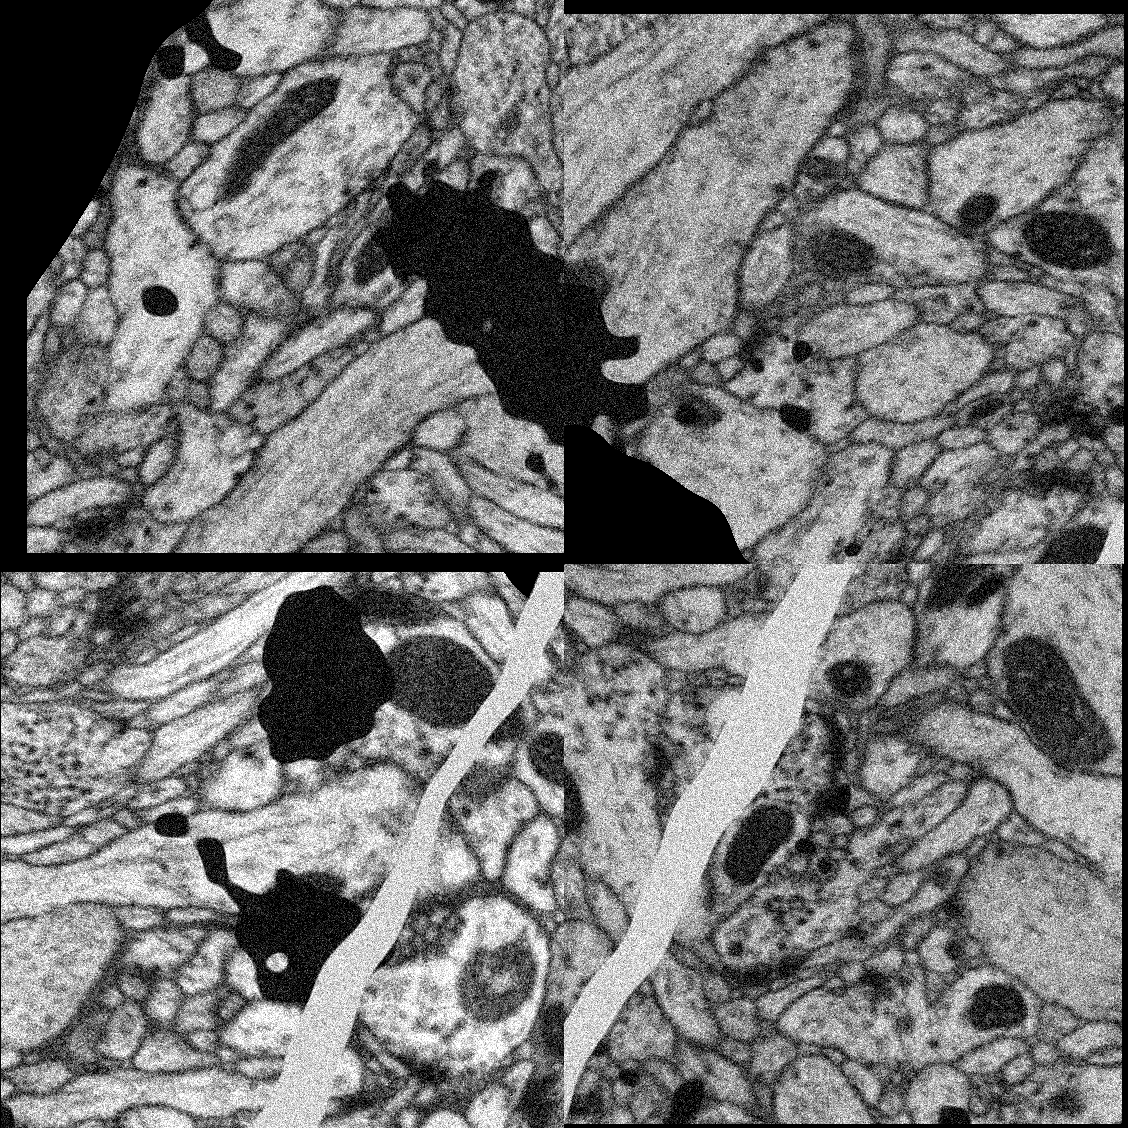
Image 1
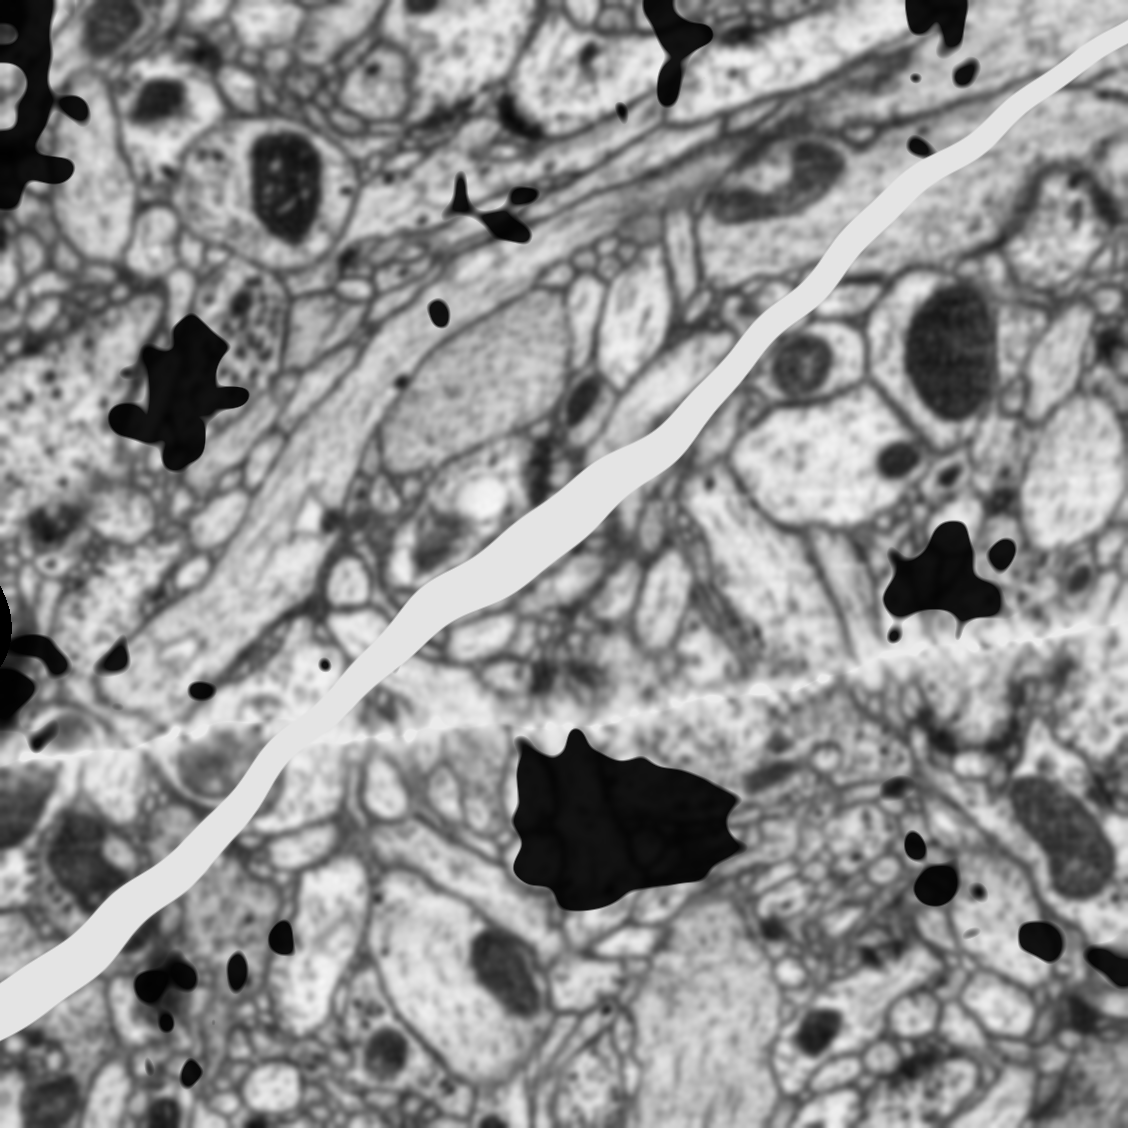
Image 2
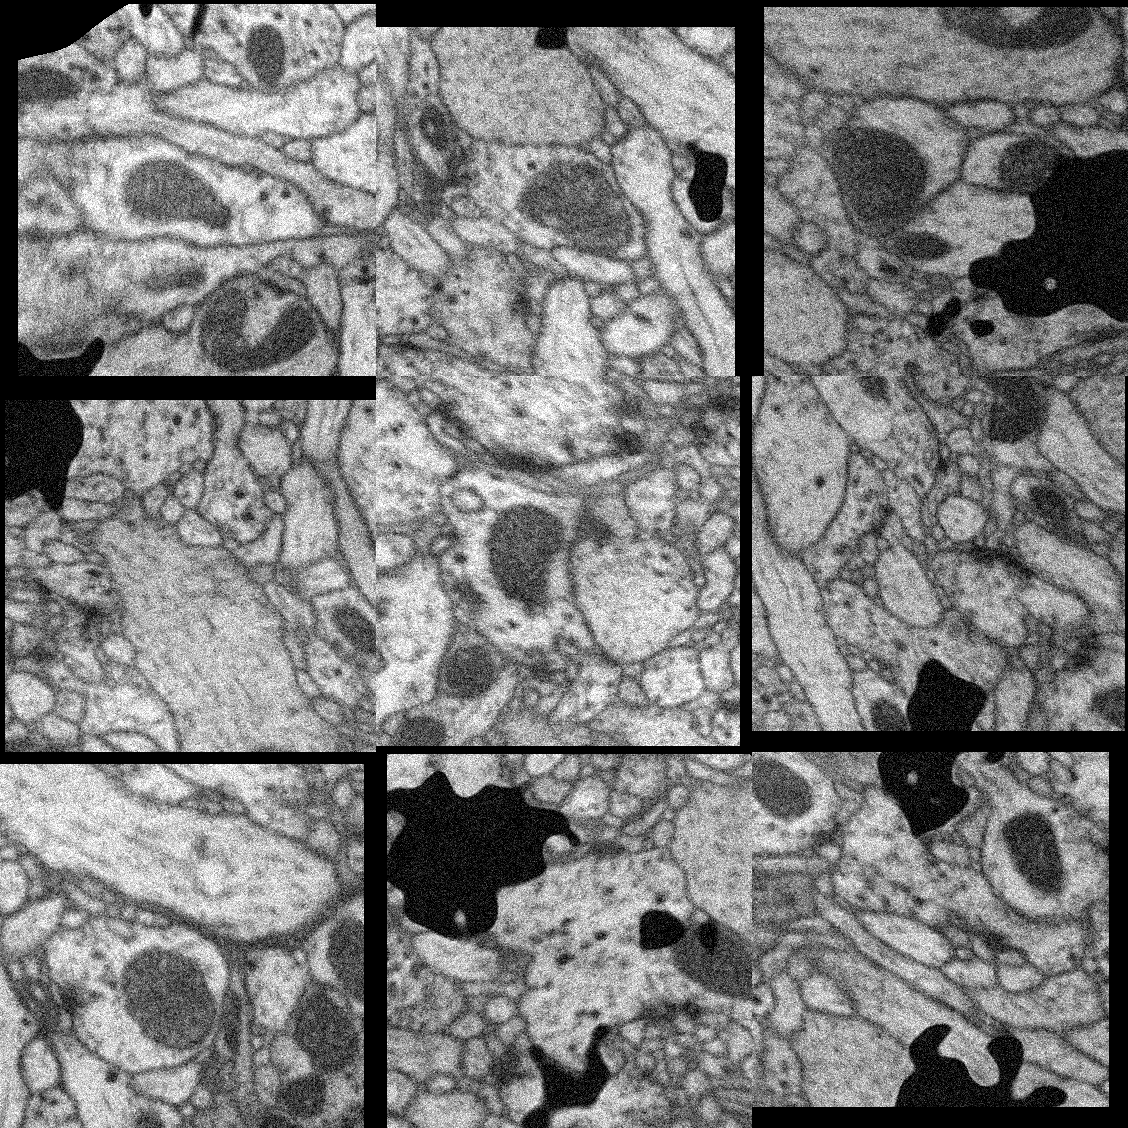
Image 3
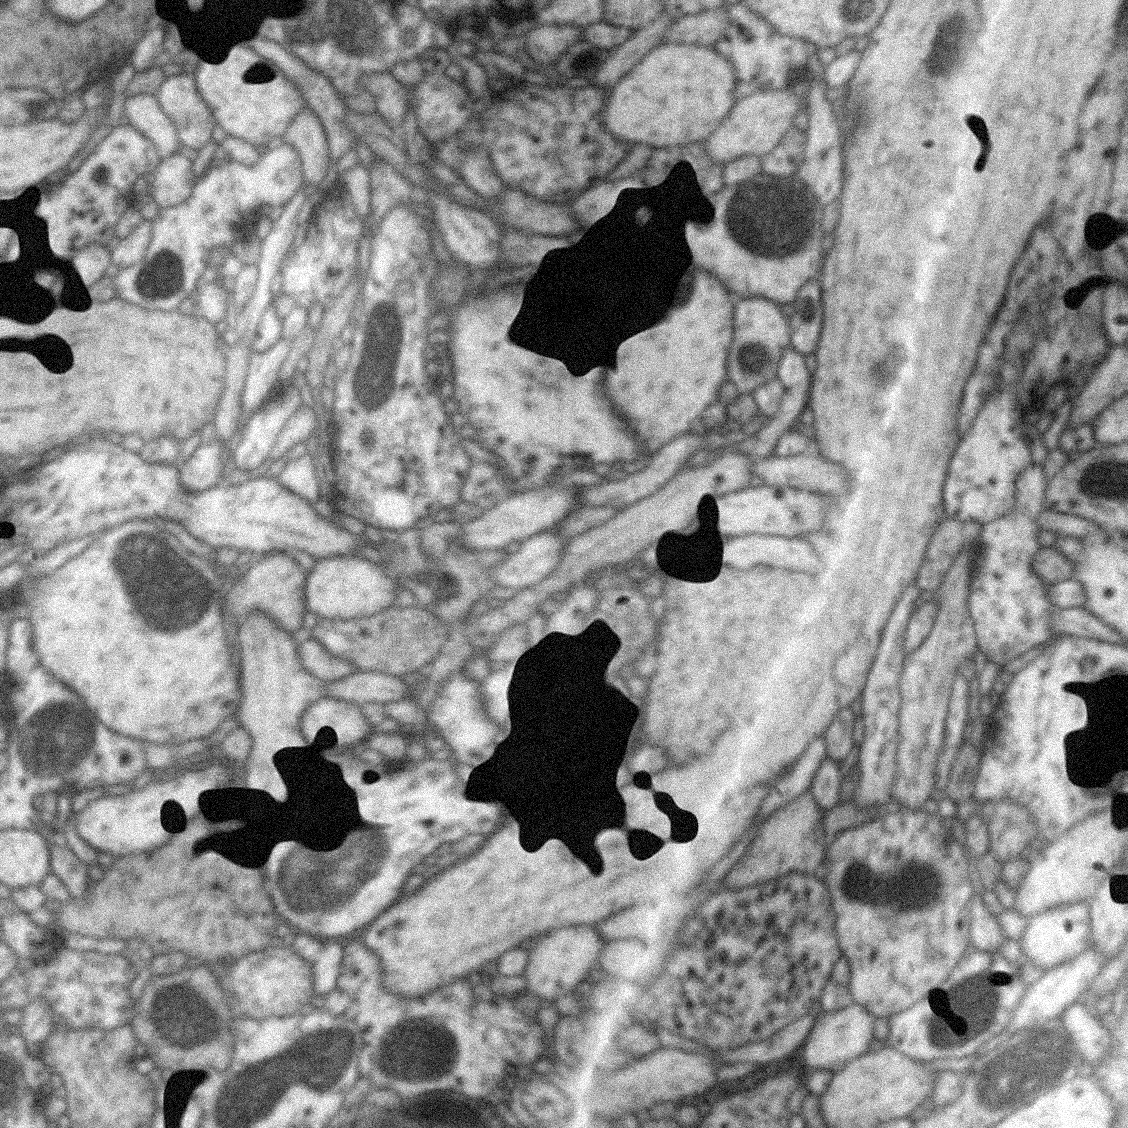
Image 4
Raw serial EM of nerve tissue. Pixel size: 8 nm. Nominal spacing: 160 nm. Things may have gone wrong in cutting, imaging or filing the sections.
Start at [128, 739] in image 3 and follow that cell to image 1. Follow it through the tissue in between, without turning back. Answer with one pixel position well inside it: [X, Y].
[989, 1059]

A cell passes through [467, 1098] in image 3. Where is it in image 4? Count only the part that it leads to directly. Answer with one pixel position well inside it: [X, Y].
[562, 955]

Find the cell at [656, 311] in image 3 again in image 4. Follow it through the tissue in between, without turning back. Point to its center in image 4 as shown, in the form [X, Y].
[457, 714]

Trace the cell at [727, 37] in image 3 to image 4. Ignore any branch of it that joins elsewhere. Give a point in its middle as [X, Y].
[631, 922]

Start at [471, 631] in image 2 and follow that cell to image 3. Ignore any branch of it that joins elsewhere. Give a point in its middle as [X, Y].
[606, 271]

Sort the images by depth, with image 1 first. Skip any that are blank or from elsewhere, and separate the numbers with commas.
1, 4, 2, 3

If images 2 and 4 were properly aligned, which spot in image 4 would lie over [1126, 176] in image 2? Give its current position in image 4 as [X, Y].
[907, 51]

